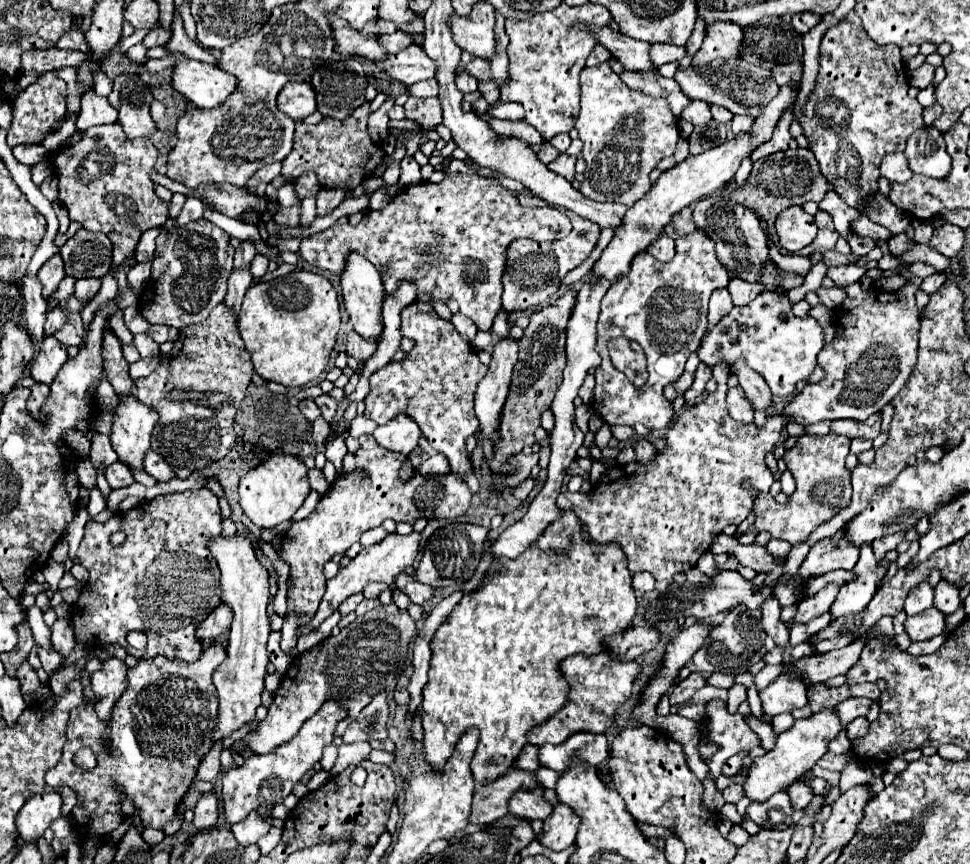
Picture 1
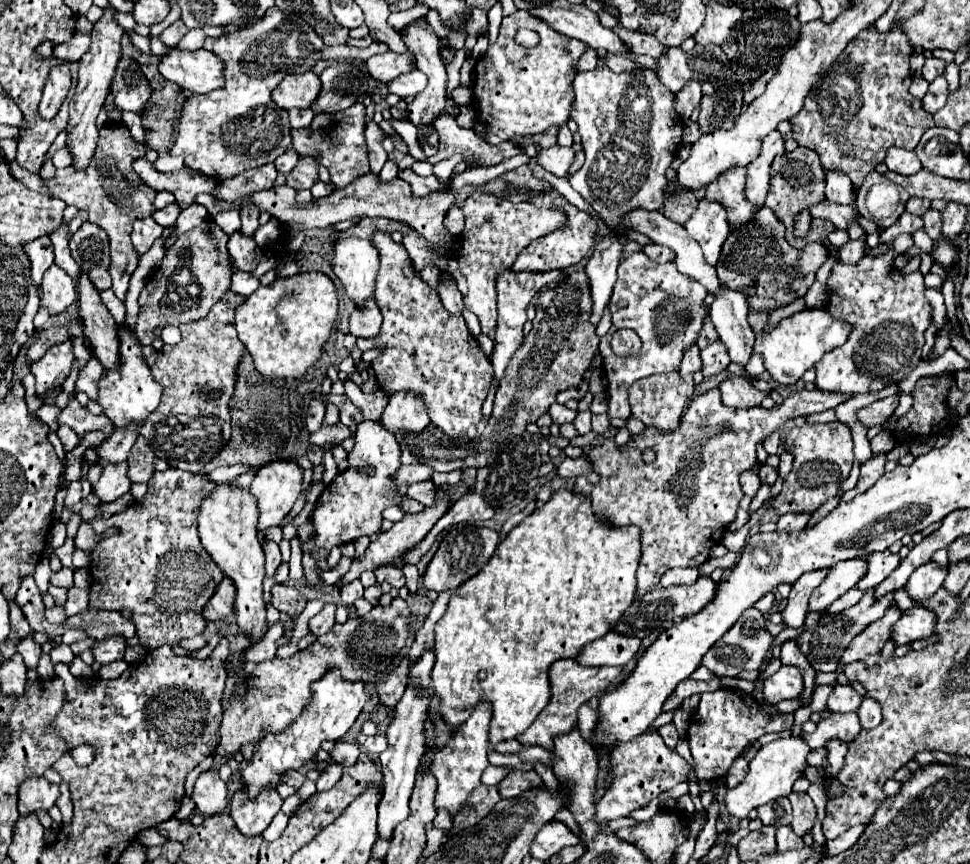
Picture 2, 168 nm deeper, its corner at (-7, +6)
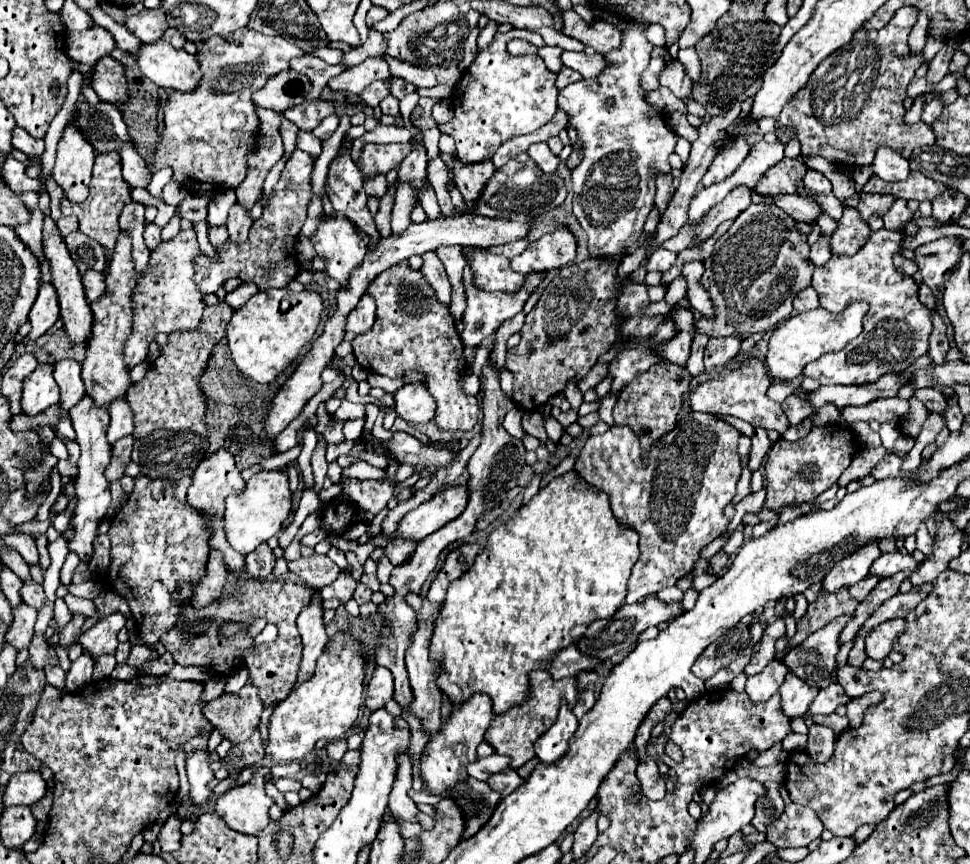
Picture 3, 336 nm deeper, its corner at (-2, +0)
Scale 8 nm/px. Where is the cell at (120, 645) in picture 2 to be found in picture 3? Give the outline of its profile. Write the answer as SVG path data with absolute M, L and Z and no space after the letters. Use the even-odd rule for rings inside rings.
M111 614L105 620L97 622L93 628L89 628L85 634L81 634L79 644L95 658L103 654L115 654L115 648L119 644L117 632L125 626L125 622L127 618L123 614Z

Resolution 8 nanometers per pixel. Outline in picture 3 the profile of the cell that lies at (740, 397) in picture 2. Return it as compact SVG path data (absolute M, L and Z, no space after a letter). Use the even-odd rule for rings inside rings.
M753 358L741 364L739 368L731 372L721 372L717 378L697 386L697 390L689 396L689 402L691 402L691 408L697 412L709 412L715 416L735 416L749 422L753 428L761 426L761 428L777 430L779 434L783 434L789 428L789 420L785 412L781 410L781 404L767 398L765 392L769 386L771 386L771 380L767 376L763 362Z

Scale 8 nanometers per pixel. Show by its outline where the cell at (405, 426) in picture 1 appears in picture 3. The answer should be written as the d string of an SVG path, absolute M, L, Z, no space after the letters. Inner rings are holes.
M405 384L397 392L393 392L393 398L397 418L409 424L427 424L435 416L435 400L433 396L429 396L423 384Z

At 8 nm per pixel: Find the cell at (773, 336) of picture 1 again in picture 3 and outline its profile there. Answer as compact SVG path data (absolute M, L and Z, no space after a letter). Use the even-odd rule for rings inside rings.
M867 302L849 304L845 308L845 312L841 312L841 314L831 314L825 308L815 308L815 310L809 310L803 314L795 314L793 320L783 322L779 328L773 330L771 340L769 340L769 352L765 358L769 376L779 382L793 380L803 374L803 370L809 362L819 360L823 354L845 348L845 344L849 344L849 340L853 340L855 336L861 334L861 330L863 330L861 320L863 320L867 308L869 308Z

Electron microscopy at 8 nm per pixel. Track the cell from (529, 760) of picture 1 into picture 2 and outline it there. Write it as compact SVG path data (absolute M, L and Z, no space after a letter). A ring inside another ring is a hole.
M510 739L496 744L495 750L500 753L516 753L522 750L525 746L520 744L516 739Z

